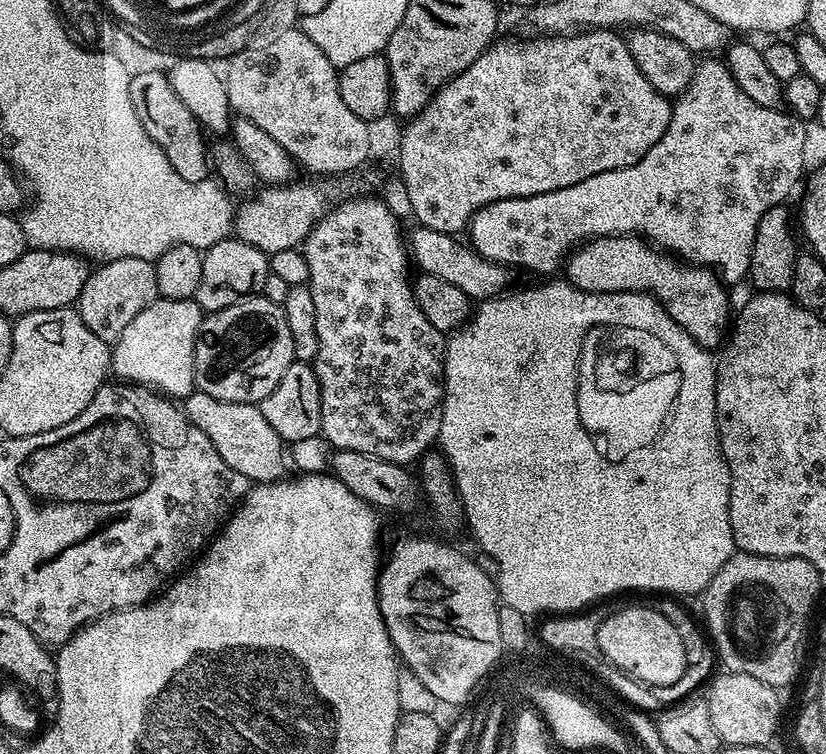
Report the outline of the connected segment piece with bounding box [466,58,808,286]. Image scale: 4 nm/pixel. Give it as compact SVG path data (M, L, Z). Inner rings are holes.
M704 58L697 63L694 74L690 78L690 86L686 86L686 90L680 96L675 97L672 104L670 126L666 126L666 134L662 134L662 138L658 138L658 142L654 142L654 146L650 146L650 150L646 150L644 157L638 162L634 162L634 166L606 170L602 174L594 174L590 178L586 178L586 182L578 182L574 186L566 186L562 190L550 190L546 194L490 202L485 208L480 208L475 212L467 225L466 236L469 236L467 239L477 255L490 262L503 264L512 270L525 268L528 272L537 272L540 278L548 278L559 273L556 272L559 268L561 271L570 249L577 242L587 242L597 236L639 236L651 242L655 247L667 250L681 261L701 268L711 268L725 285L731 286L739 280L745 279L752 261L754 234L758 230L758 222L762 222L762 214L766 214L766 210L770 210L776 204L784 204L787 201L787 196L792 192L792 187L799 182L800 175L802 175L801 180L805 175L804 151L808 148L808 132L804 129L807 128L805 121L796 119L787 111L758 106L758 102L750 102L750 98L746 98L746 94L742 92L742 86L738 86L738 82L734 82L727 63L723 59L716 59L720 58Z

